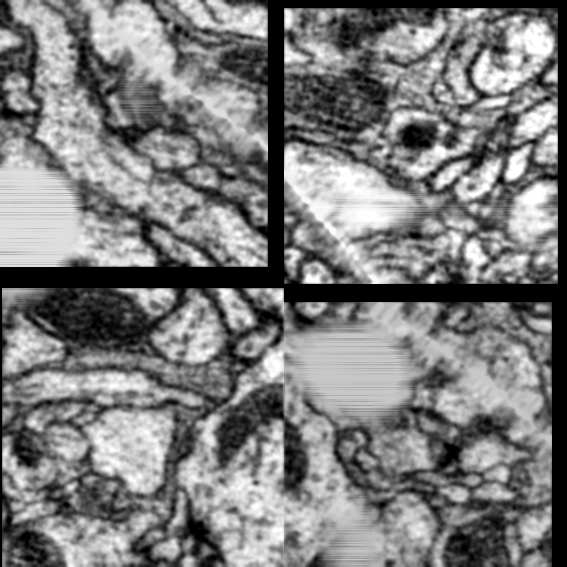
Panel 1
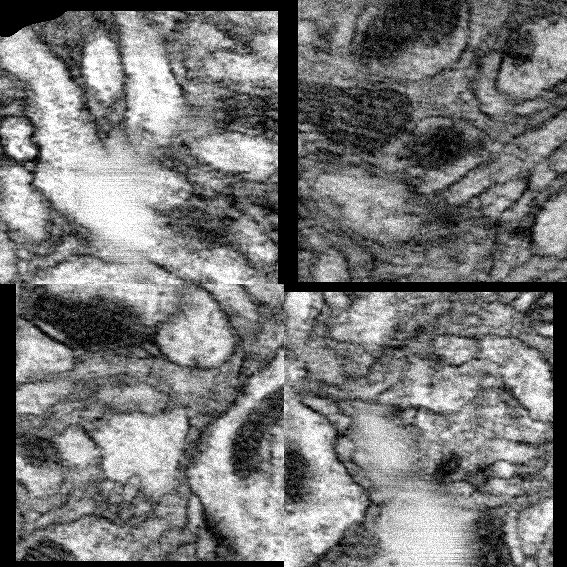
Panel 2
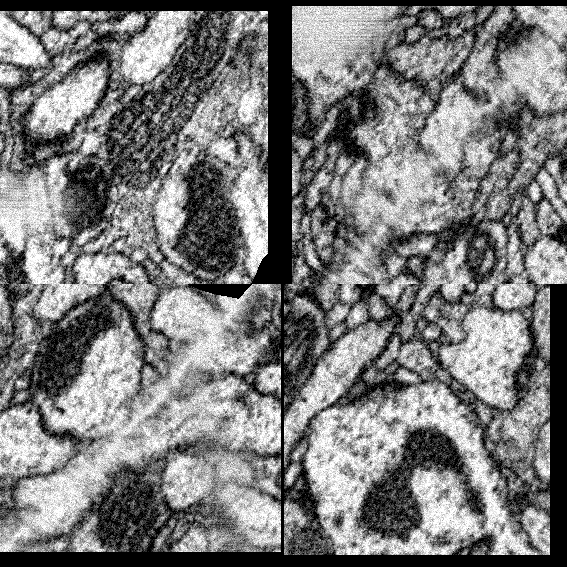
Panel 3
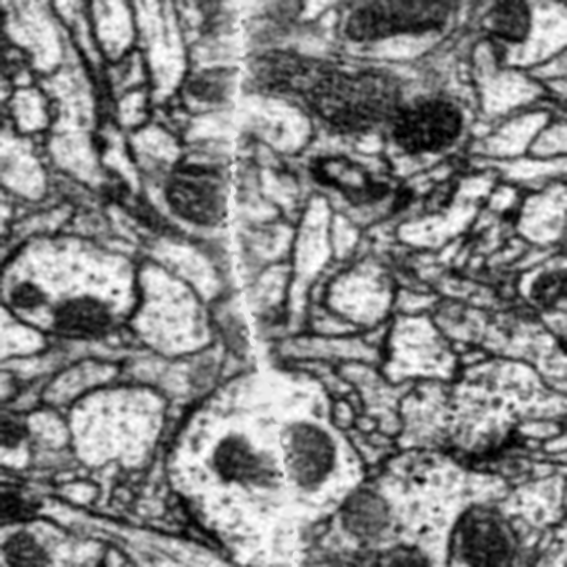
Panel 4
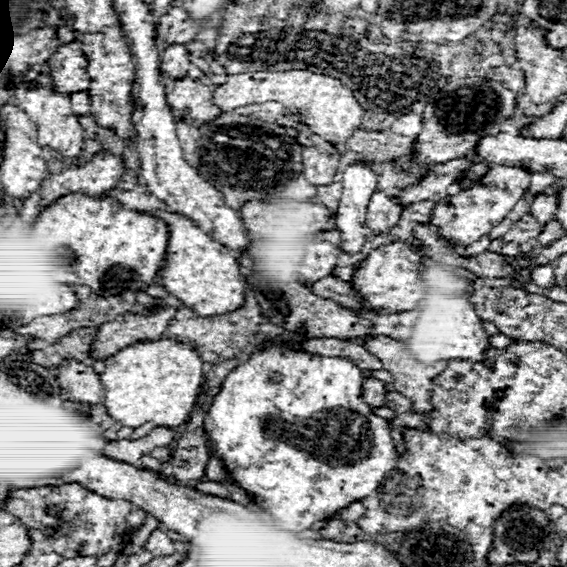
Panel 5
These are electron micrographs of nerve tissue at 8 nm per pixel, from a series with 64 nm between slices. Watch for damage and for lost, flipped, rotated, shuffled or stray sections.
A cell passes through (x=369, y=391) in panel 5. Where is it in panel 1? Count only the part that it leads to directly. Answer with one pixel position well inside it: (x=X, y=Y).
(x=347, y=448)

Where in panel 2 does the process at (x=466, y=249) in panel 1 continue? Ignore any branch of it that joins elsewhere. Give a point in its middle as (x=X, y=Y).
(x=501, y=270)

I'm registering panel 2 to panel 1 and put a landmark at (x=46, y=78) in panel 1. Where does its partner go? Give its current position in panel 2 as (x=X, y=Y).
(x=45, y=125)

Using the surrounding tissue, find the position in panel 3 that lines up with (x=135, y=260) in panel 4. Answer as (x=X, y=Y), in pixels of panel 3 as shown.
(x=93, y=431)

